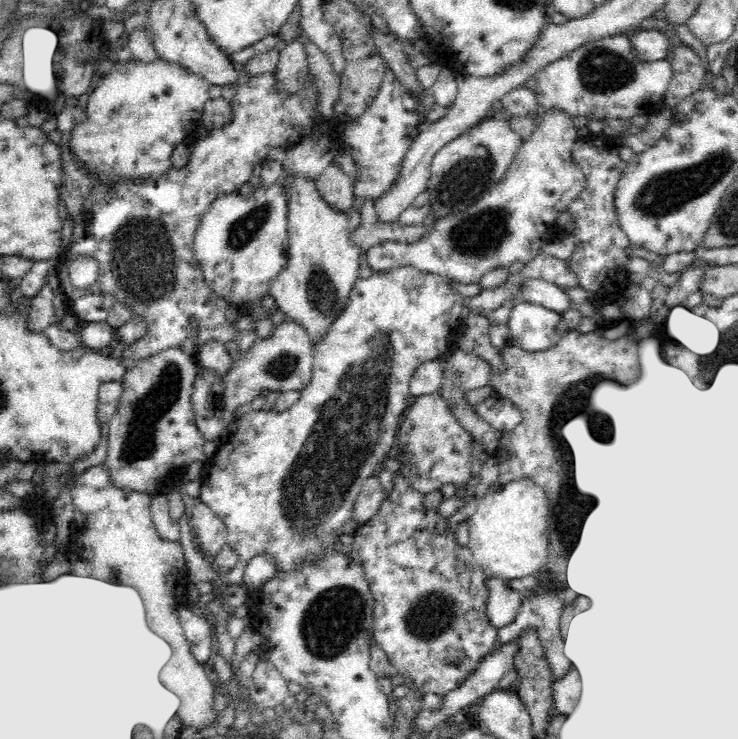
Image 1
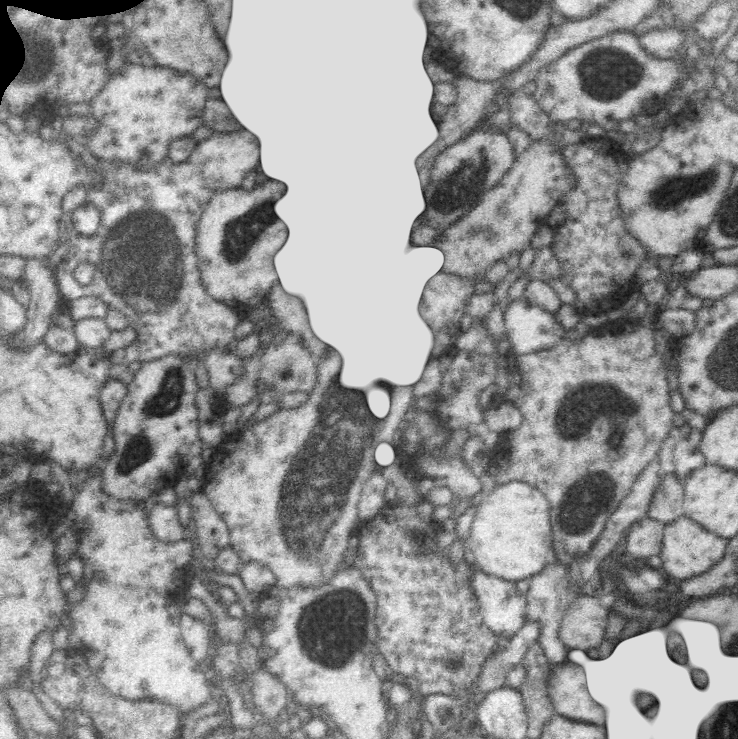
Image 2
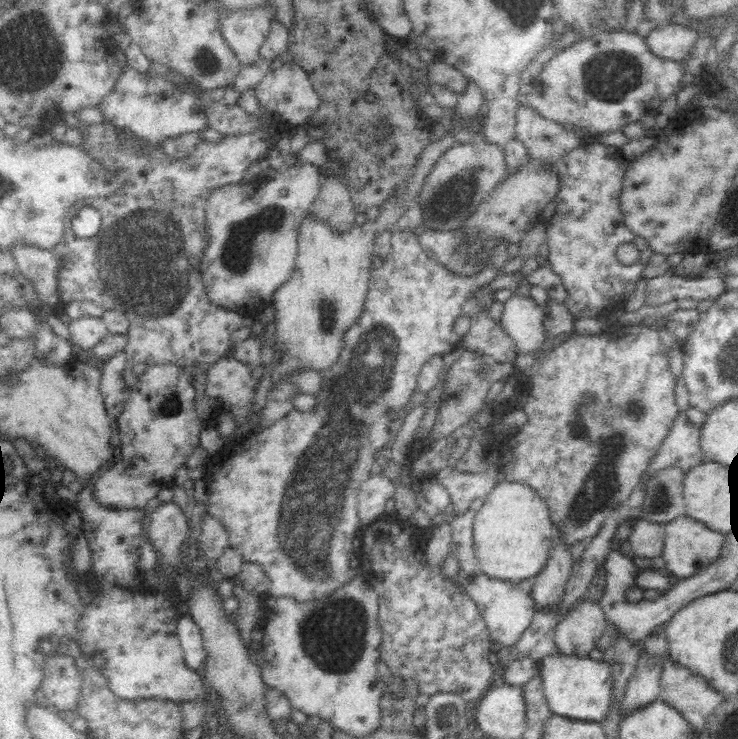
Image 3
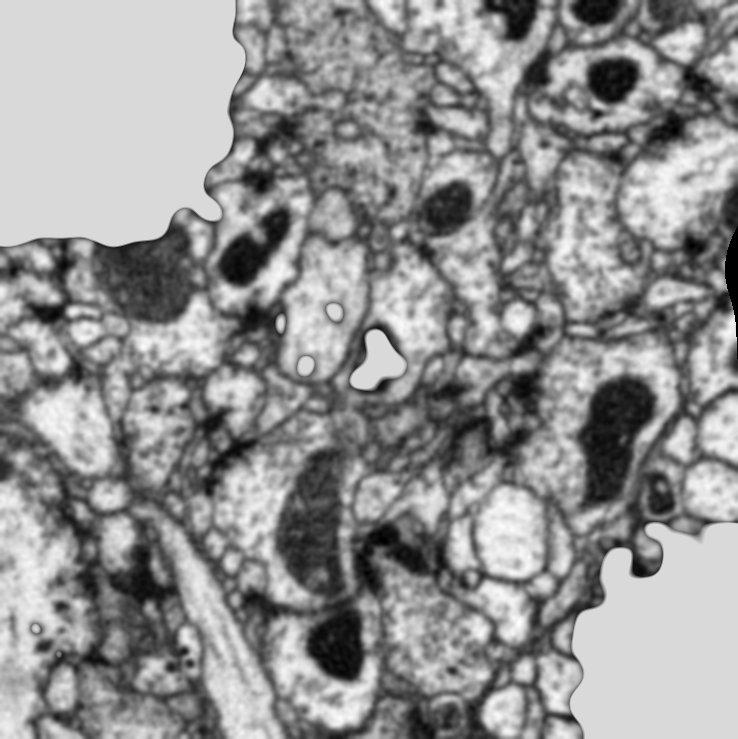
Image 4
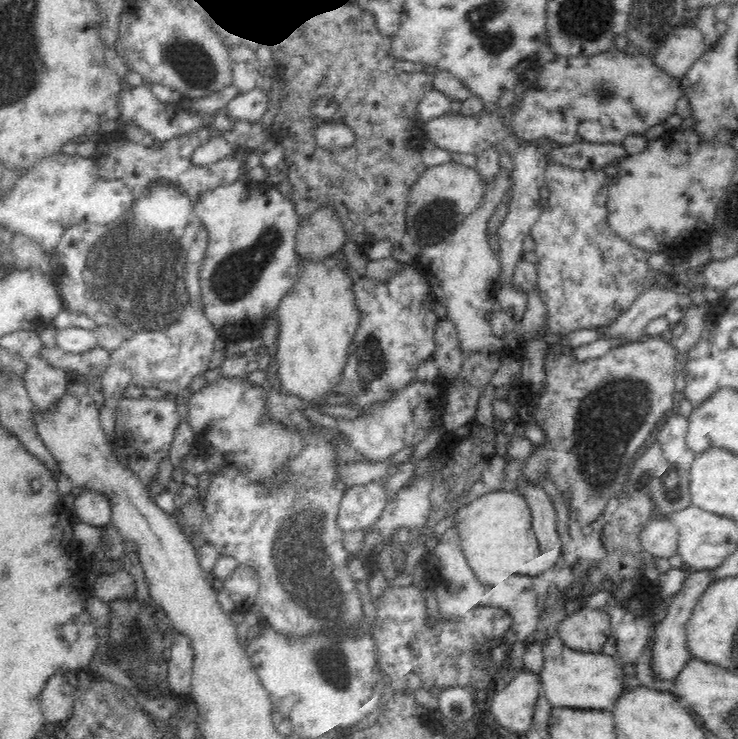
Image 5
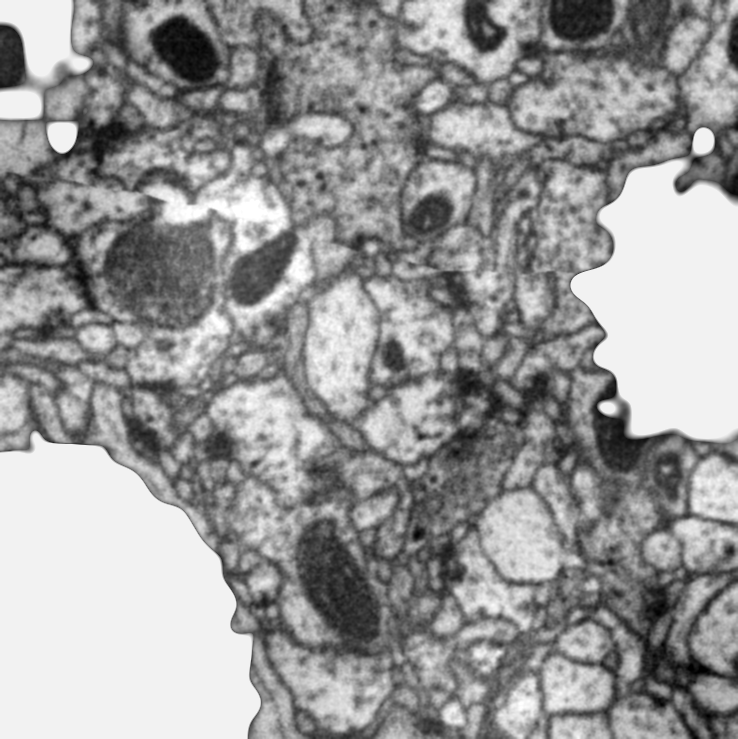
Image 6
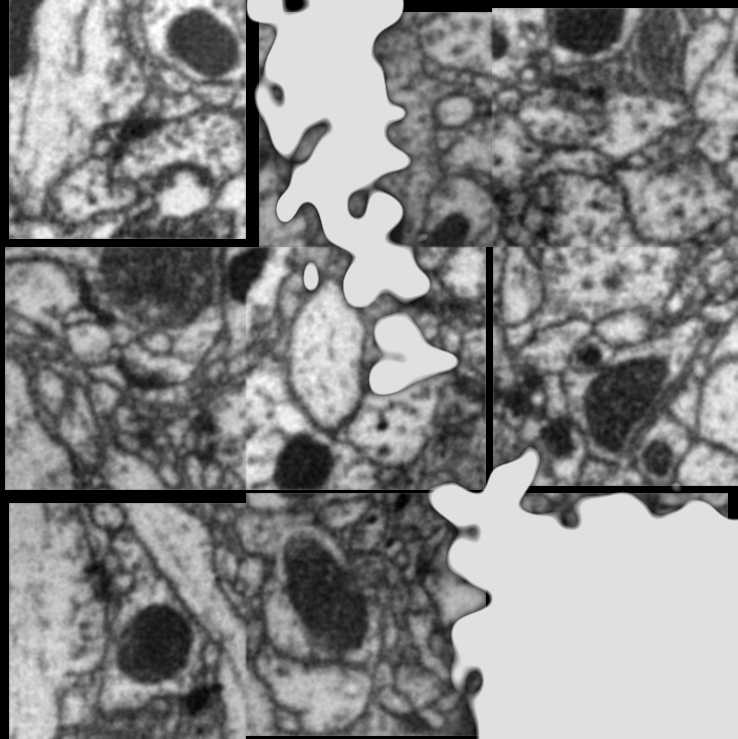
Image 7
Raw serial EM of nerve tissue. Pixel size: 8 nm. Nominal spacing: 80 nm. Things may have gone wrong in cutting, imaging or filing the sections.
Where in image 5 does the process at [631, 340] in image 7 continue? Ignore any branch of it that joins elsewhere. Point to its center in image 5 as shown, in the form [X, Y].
[628, 329]

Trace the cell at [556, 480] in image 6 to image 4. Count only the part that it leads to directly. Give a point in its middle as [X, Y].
[561, 541]

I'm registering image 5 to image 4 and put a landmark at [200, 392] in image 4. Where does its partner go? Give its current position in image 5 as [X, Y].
[190, 399]

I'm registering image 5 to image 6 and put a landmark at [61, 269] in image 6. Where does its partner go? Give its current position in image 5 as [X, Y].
[40, 274]

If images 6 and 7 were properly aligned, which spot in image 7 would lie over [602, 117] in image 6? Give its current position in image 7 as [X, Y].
[613, 127]

